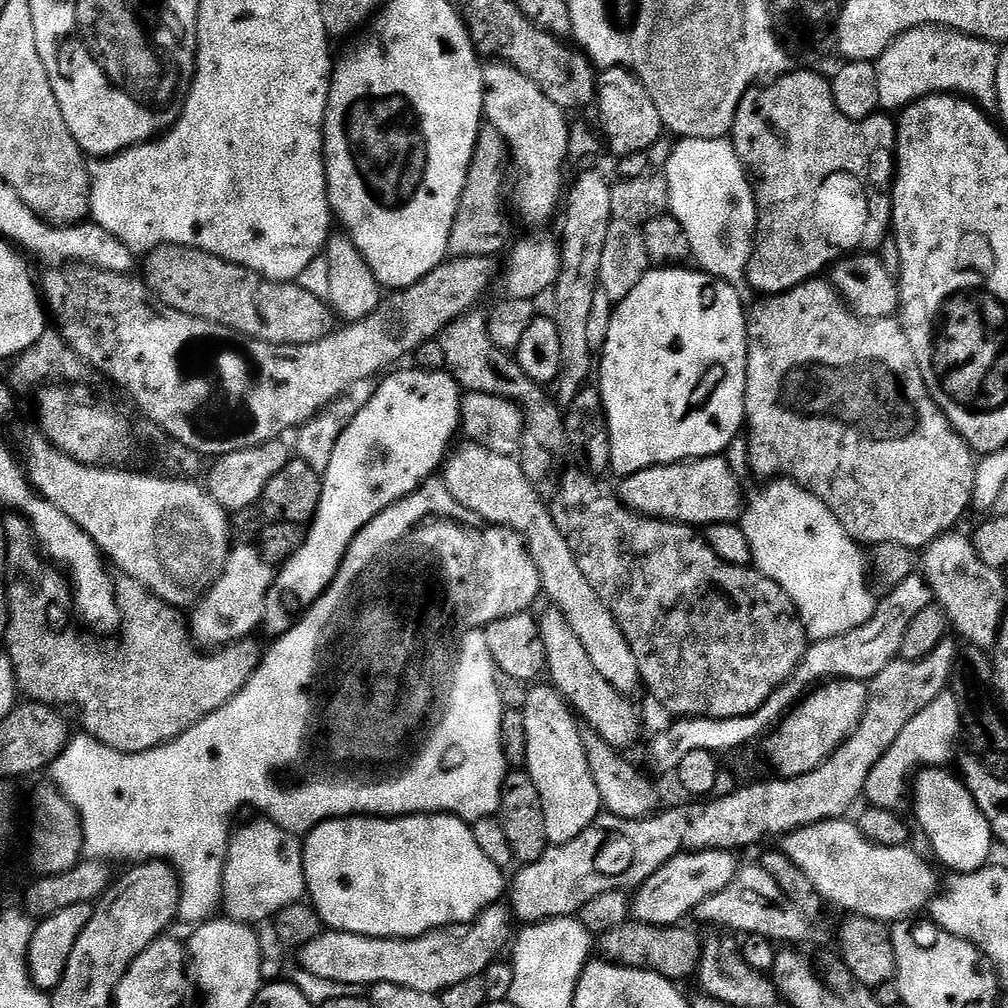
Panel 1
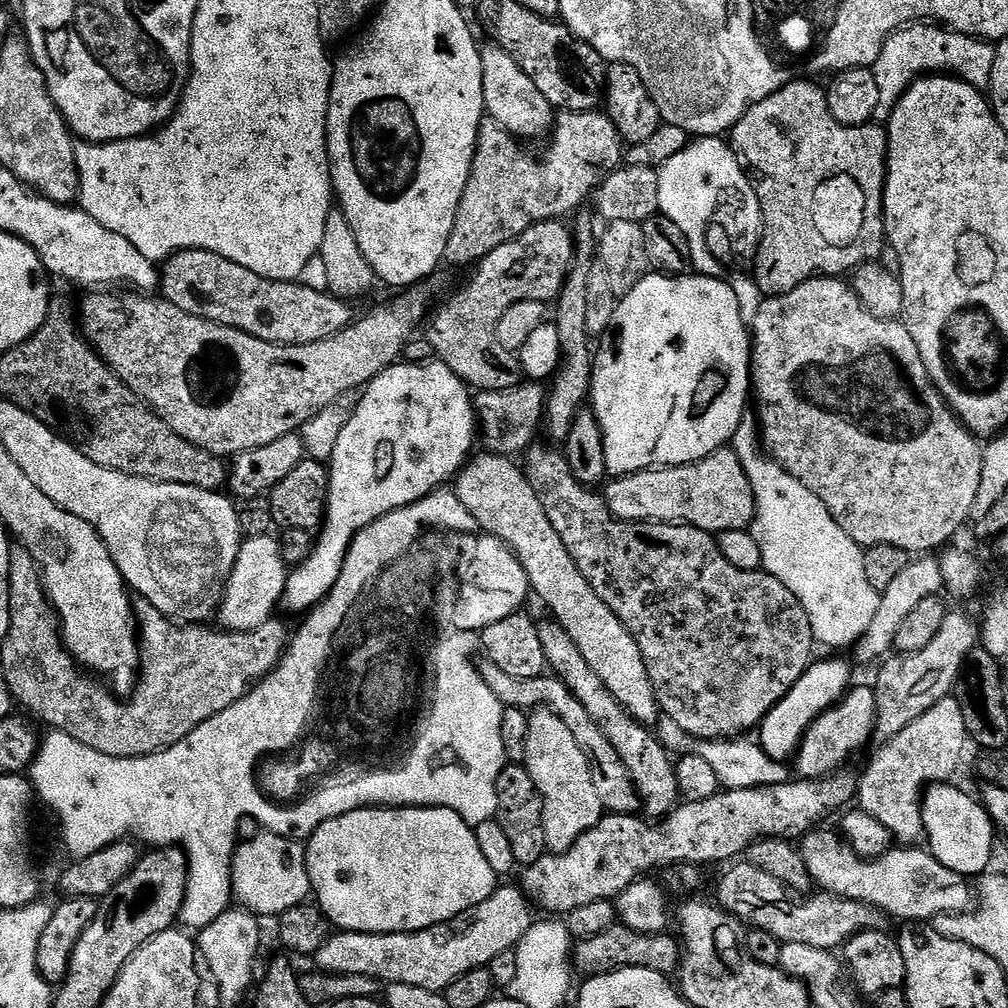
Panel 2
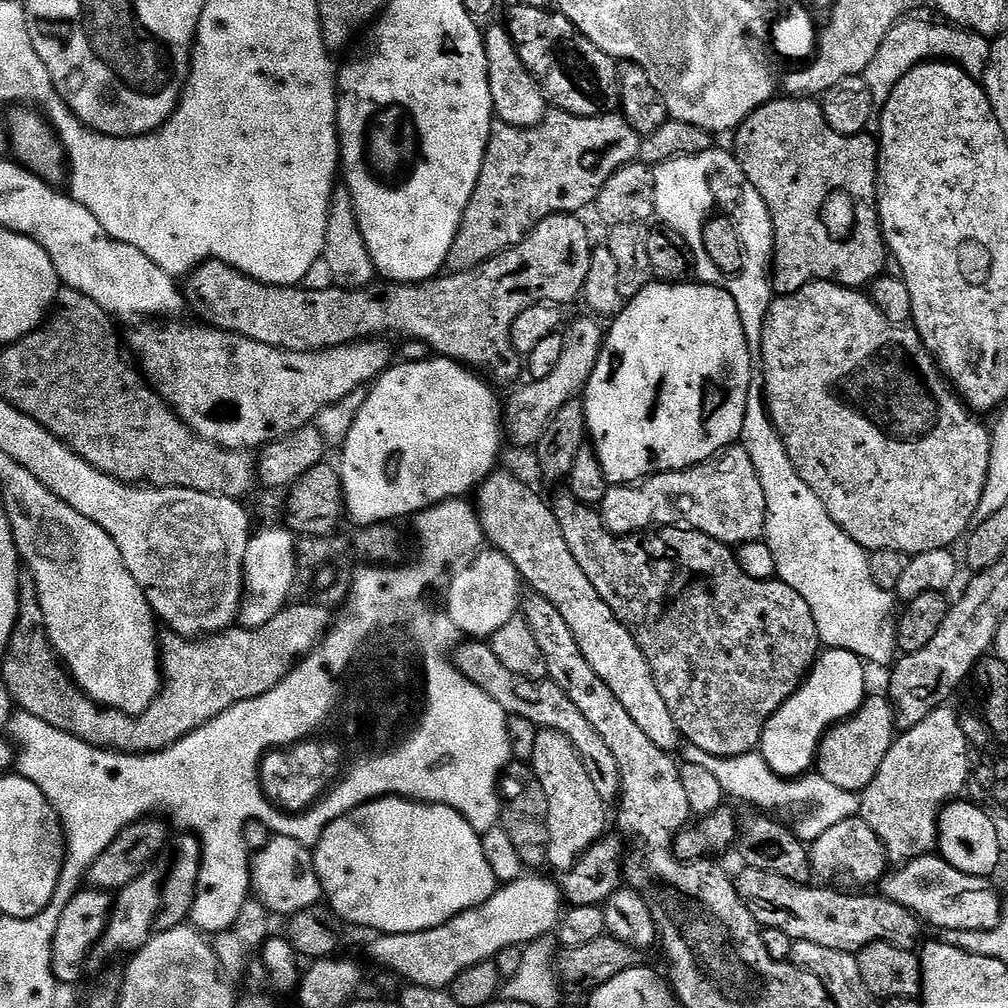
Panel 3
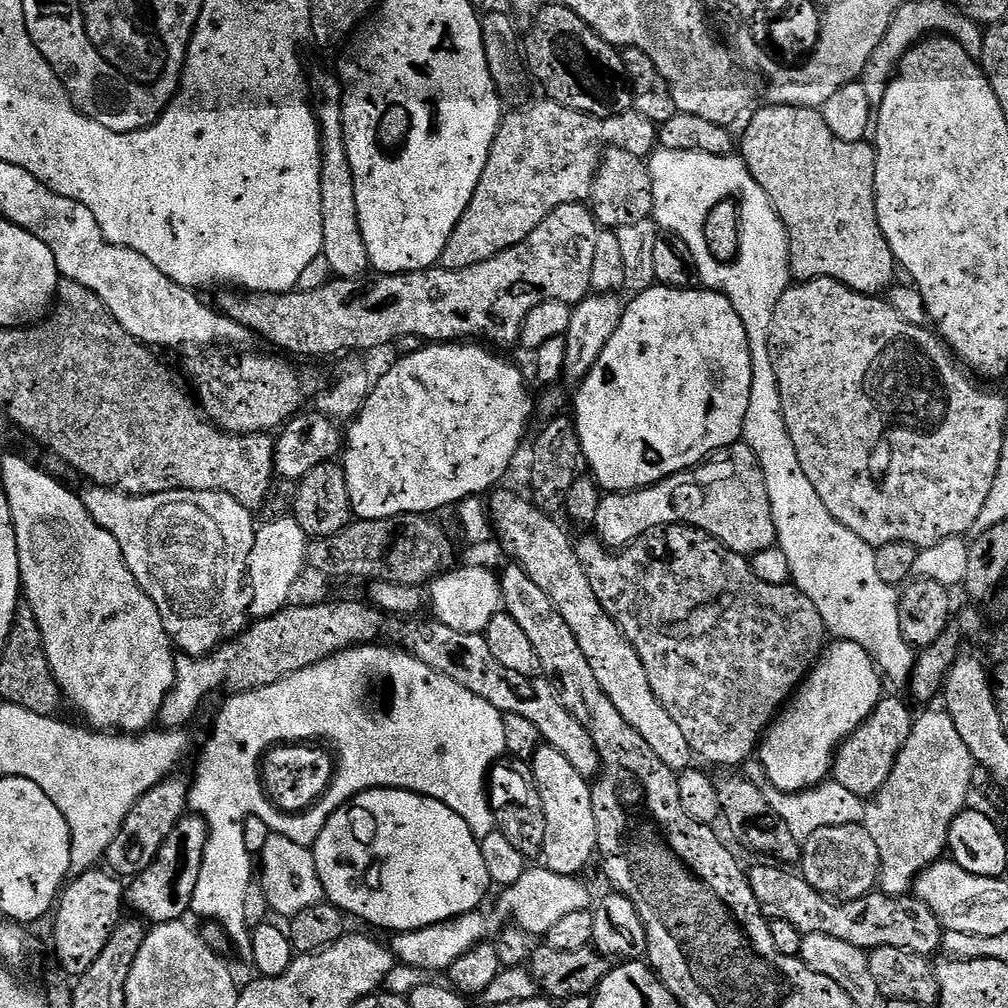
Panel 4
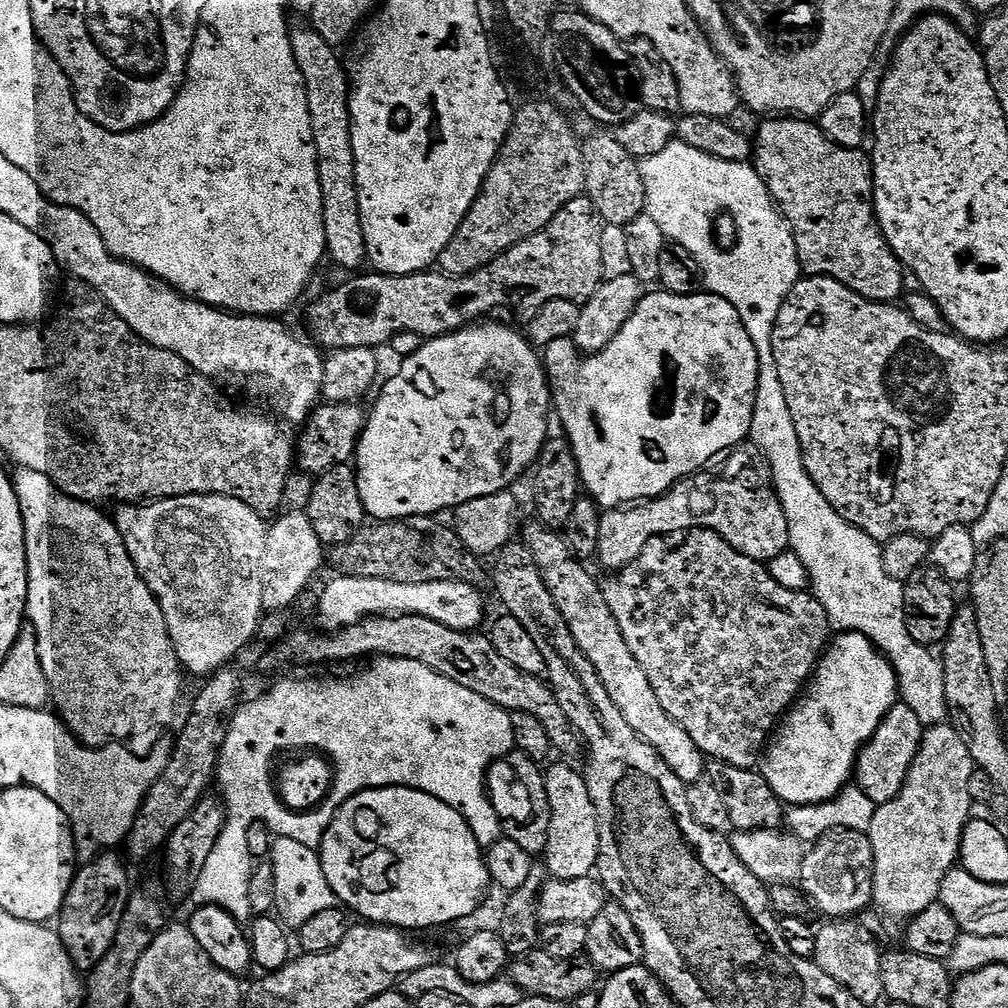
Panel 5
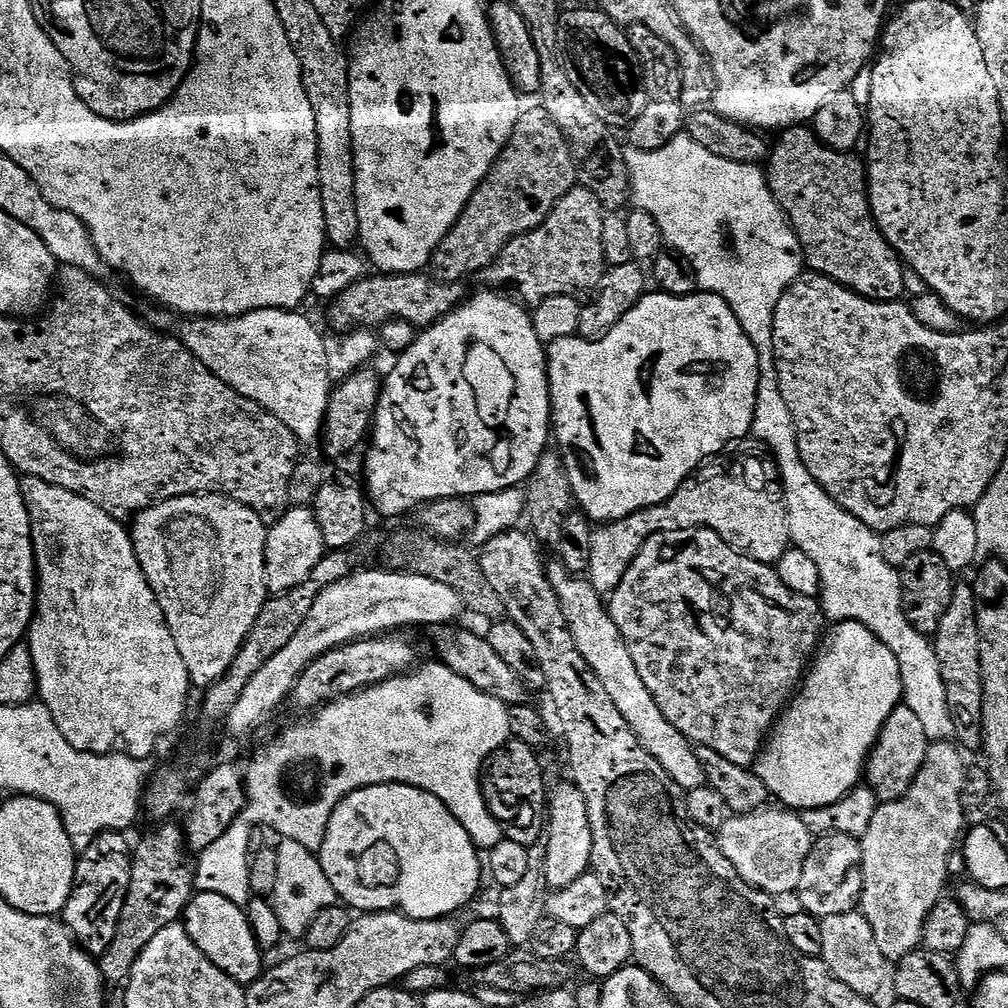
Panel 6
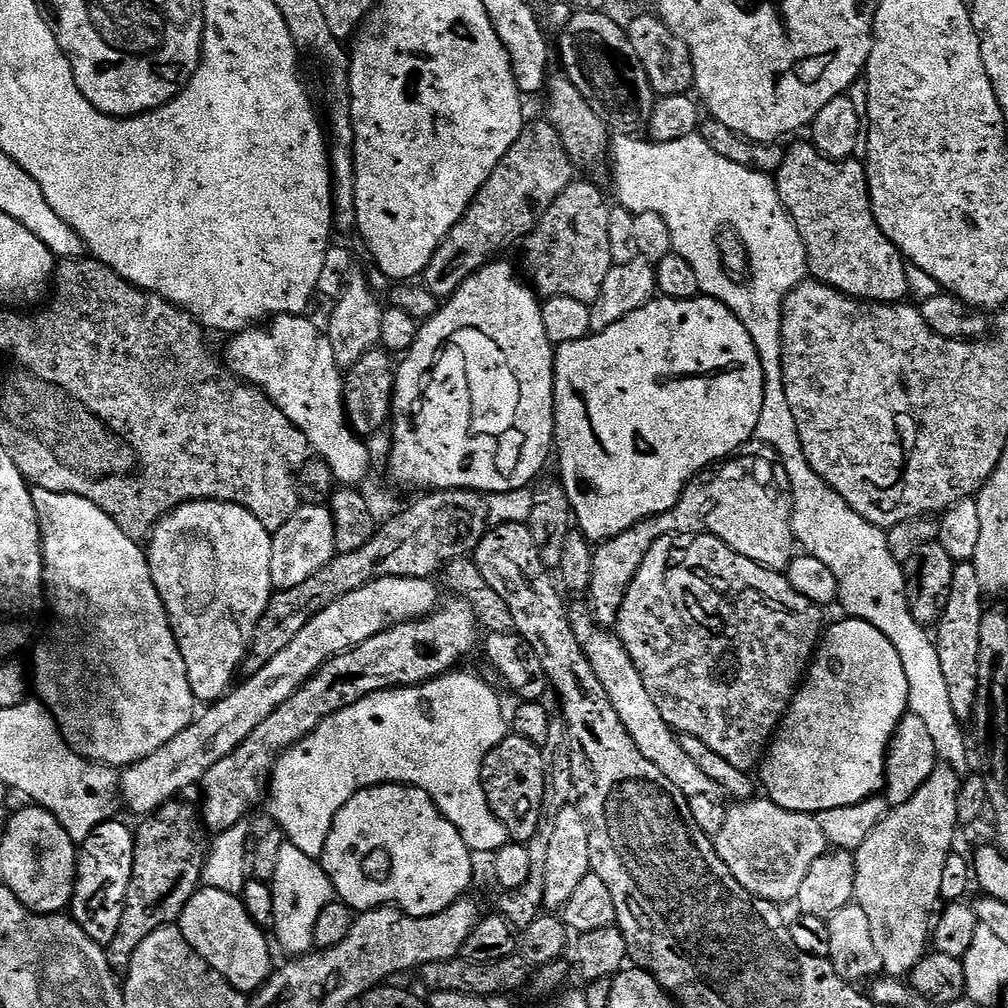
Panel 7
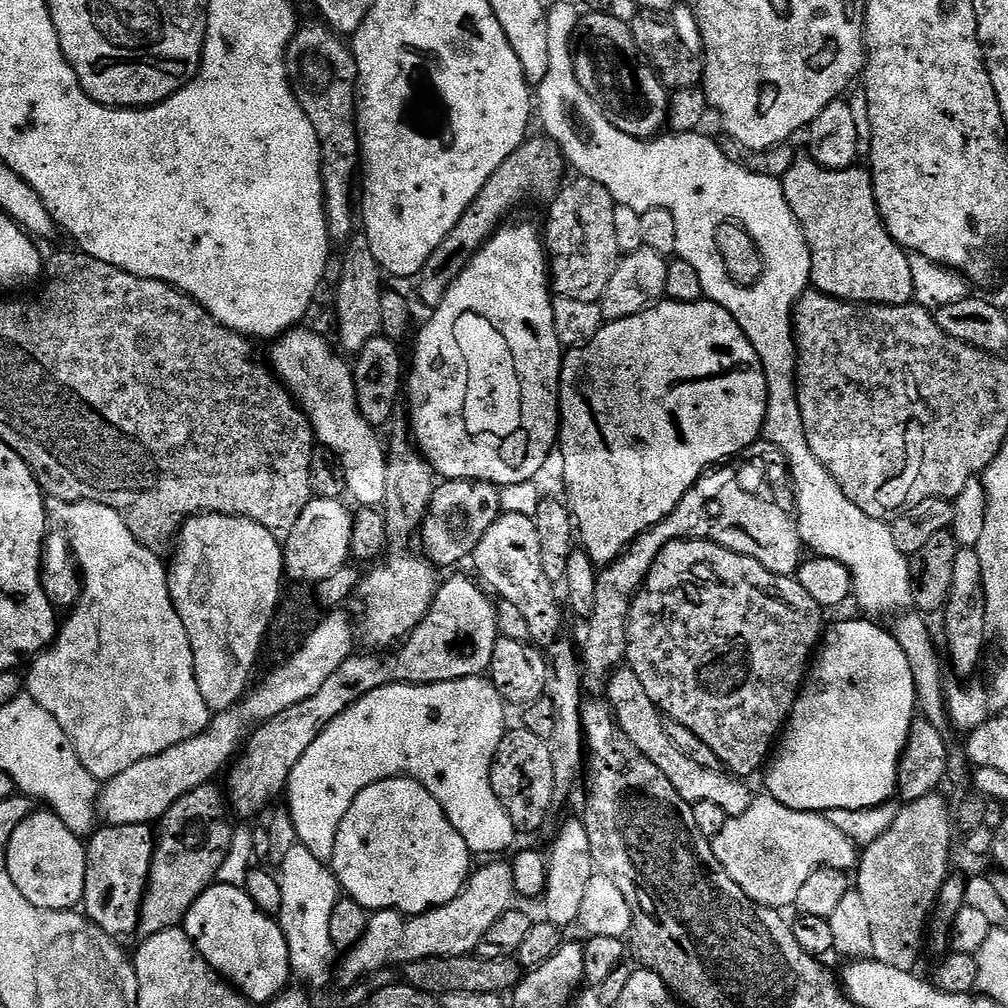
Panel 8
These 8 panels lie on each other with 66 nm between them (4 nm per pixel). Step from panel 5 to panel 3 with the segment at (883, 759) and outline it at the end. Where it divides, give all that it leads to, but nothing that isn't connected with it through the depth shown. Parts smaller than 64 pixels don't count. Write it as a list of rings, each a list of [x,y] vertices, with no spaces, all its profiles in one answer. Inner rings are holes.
[[[884,694],[869,695],[864,705],[850,719],[835,724],[820,739],[820,748],[816,752],[815,771],[822,778],[826,778],[831,785],[859,794],[866,786],[870,786],[874,774],[878,774],[878,766],[882,766],[882,758],[886,758],[897,735],[896,712],[892,708],[889,697]]]

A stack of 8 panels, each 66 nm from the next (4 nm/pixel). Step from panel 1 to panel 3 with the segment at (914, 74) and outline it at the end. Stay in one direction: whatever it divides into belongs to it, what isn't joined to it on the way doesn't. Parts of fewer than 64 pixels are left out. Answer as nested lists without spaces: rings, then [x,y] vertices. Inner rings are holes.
[[[905,18],[899,24],[893,26],[890,34],[886,34],[882,46],[878,46],[878,54],[874,54],[874,59],[870,62],[870,66],[866,66],[866,70],[864,71],[864,81],[866,82],[866,86],[870,86],[870,98],[877,109],[884,109],[886,102],[890,98],[890,94],[894,94],[894,86],[898,86],[898,82],[902,82],[904,75],[911,68],[918,67],[919,64],[925,62],[951,62],[957,64],[966,74],[977,78],[983,77],[988,65],[988,59],[992,53],[992,45],[989,37],[979,36],[976,32],[969,32],[966,28],[958,28],[947,22],[935,24],[932,20],[912,19],[916,18]]]

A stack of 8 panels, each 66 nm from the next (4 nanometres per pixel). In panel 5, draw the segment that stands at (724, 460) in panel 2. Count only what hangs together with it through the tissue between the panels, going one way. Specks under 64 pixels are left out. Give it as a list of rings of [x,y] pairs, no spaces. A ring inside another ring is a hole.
[[[701,470],[679,480],[668,492],[653,500],[642,500],[623,508],[601,511],[598,522],[598,546],[595,559],[604,568],[619,570],[634,562],[646,542],[668,532],[687,528],[709,528],[726,543],[734,546],[746,558],[769,562],[778,554],[789,551],[788,523],[782,502],[767,479],[752,472],[732,472],[729,476],[715,476],[712,470]]]

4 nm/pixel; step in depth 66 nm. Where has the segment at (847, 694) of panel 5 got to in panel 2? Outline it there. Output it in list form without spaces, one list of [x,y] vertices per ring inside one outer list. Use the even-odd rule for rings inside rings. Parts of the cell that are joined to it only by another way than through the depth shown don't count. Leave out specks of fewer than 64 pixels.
[[[817,659],[808,665],[808,669],[802,674],[802,678],[798,678],[794,687],[768,711],[767,716],[758,725],[758,733],[760,732],[758,743],[772,760],[787,761],[787,756],[789,755],[789,759],[799,749],[800,741],[804,739],[804,733],[807,732],[812,723],[828,709],[835,708],[849,691],[850,683],[848,684],[848,679],[852,676],[851,670],[840,660],[819,660]]]

